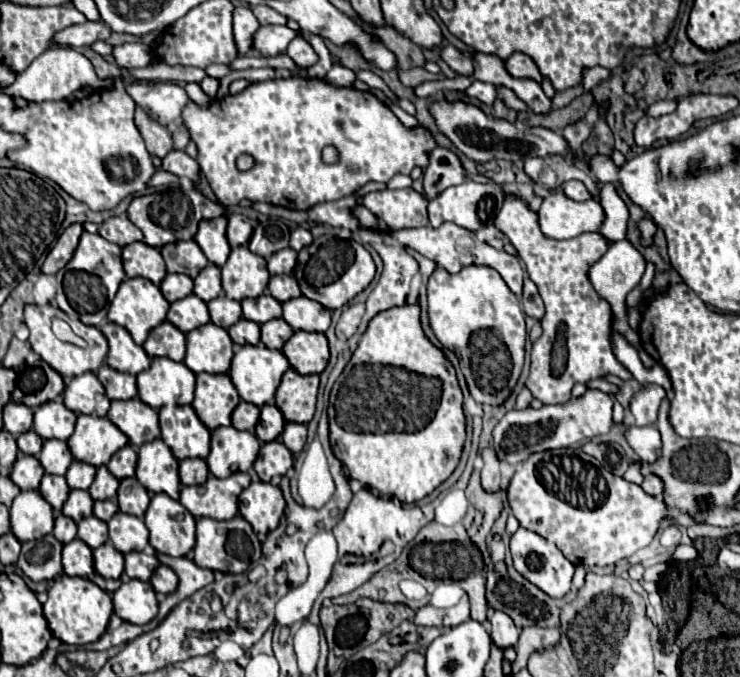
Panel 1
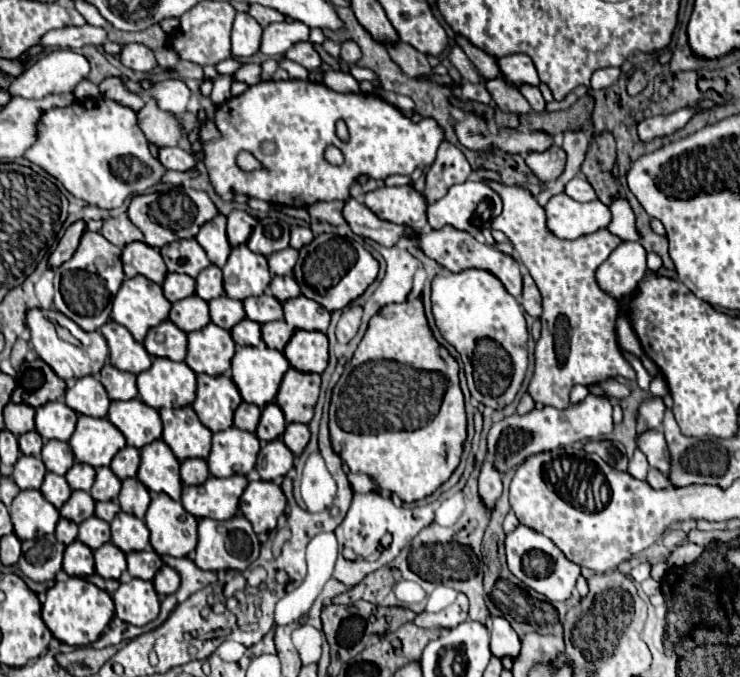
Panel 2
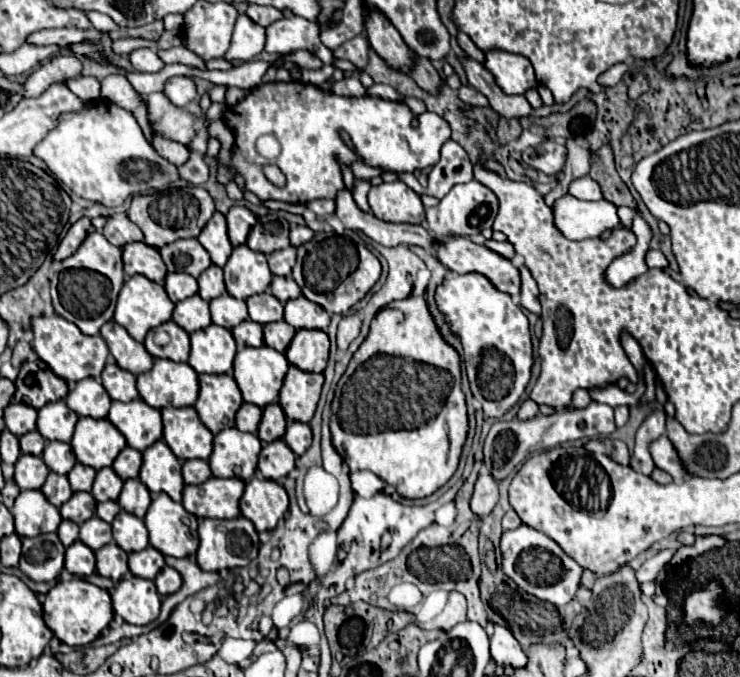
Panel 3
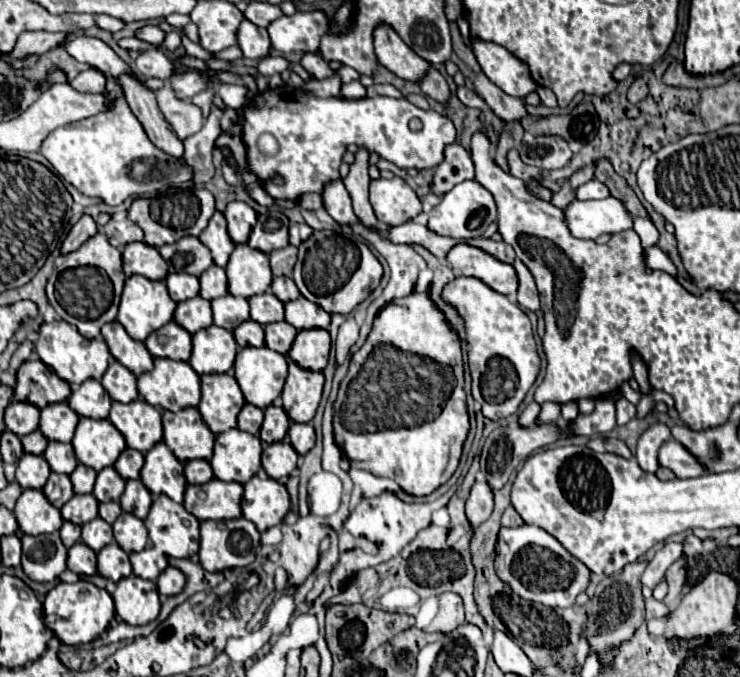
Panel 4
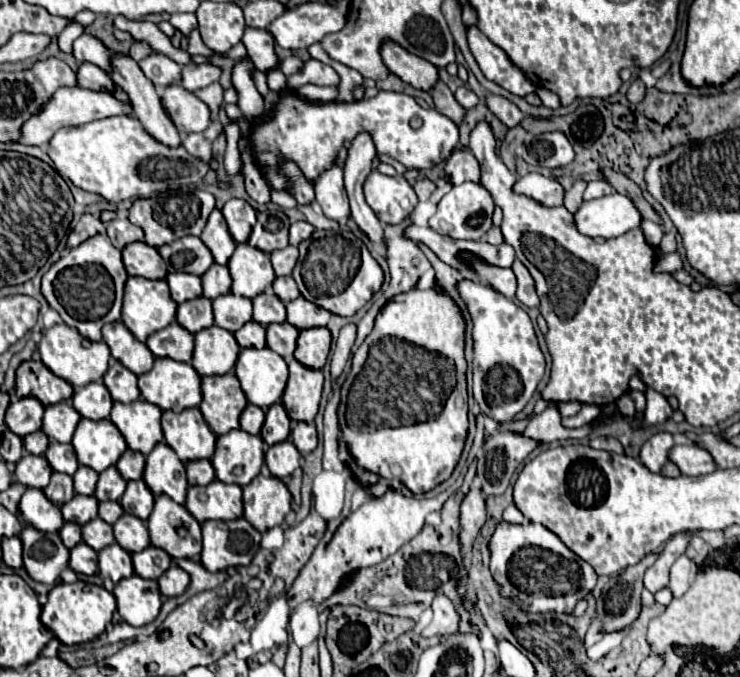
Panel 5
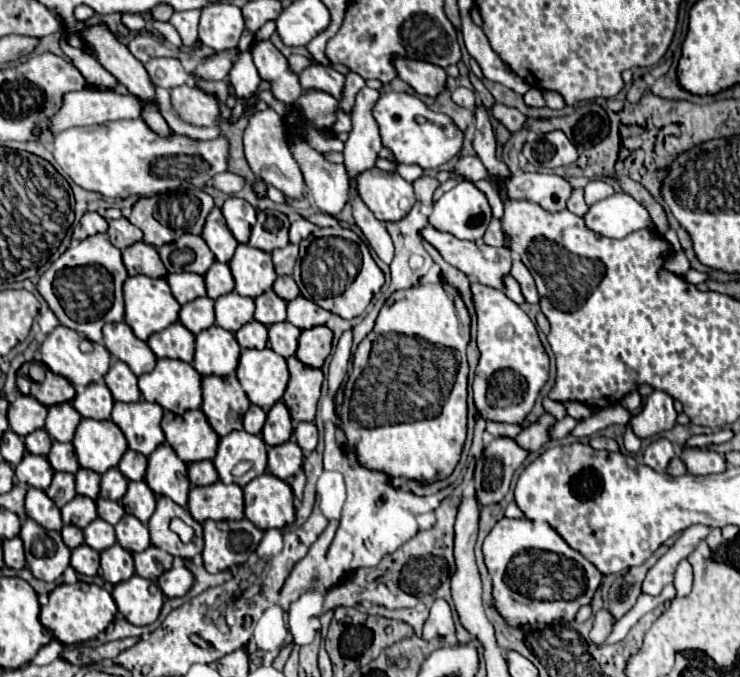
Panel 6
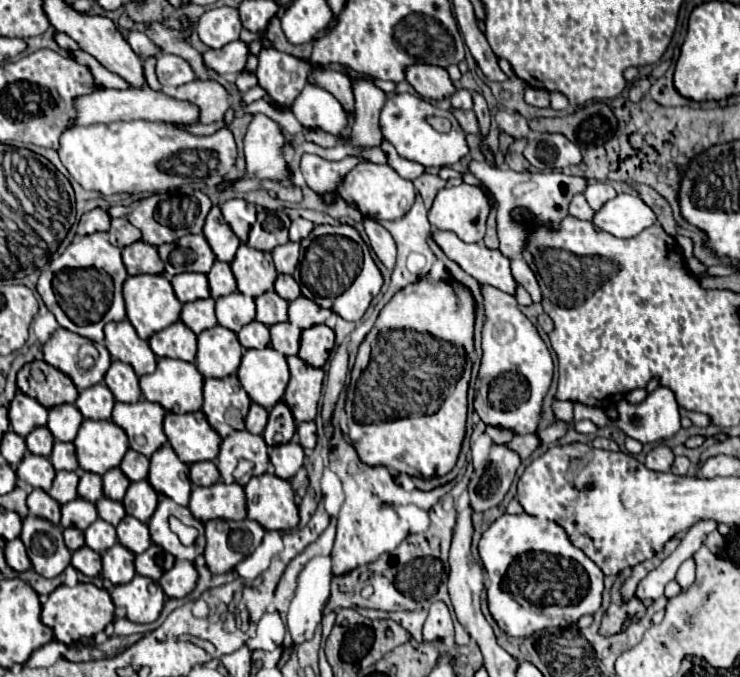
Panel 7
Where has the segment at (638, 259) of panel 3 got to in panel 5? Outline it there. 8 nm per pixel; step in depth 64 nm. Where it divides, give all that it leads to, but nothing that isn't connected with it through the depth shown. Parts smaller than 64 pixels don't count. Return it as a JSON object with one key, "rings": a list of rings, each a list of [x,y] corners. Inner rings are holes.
{"rings":[[[642,220],[642,222],[640,222],[640,230],[642,230],[642,234],[644,234],[644,238],[646,238],[646,242],[648,242],[650,246],[660,246],[660,240],[662,240],[662,236],[664,236],[660,224],[650,222],[650,220]]]}

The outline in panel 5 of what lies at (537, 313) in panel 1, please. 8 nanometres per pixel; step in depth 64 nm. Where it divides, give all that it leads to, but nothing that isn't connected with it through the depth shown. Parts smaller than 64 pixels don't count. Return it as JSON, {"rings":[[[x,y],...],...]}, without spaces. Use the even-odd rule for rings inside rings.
{"rings":[[[516,260],[512,264],[512,270],[518,278],[518,290],[516,290],[516,298],[520,300],[520,304],[528,306],[528,308],[536,308],[538,306],[538,294],[536,294],[536,288],[534,288],[534,280],[530,276],[530,272],[526,270],[526,266]]]}

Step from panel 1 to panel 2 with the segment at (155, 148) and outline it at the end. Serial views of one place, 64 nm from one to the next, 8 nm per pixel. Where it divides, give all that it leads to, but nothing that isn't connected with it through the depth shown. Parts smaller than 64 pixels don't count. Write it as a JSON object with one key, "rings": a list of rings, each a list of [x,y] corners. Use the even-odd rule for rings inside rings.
{"rings":[[[146,100],[146,104],[136,112],[136,118],[138,118],[140,130],[144,132],[148,142],[152,142],[156,148],[180,144],[180,140],[182,140],[180,124],[176,122],[176,118],[172,114],[158,110],[158,106],[154,106],[154,102]]]}

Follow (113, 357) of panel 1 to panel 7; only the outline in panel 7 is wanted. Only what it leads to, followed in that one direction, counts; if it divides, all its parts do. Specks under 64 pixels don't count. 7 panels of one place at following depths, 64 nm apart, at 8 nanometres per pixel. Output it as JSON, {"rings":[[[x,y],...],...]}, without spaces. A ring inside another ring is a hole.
{"rings":[[[128,320],[104,326],[104,346],[114,360],[130,364],[138,376],[152,374],[156,370],[156,354],[150,350],[146,340],[138,338]]]}

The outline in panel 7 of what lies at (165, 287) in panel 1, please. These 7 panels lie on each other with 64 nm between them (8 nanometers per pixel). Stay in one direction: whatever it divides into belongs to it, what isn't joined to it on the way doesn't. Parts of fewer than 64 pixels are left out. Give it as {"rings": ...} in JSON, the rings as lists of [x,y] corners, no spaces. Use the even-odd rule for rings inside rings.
{"rings":[[[176,274],[172,276],[170,282],[172,282],[176,298],[182,304],[210,296],[208,278],[204,274]]]}

